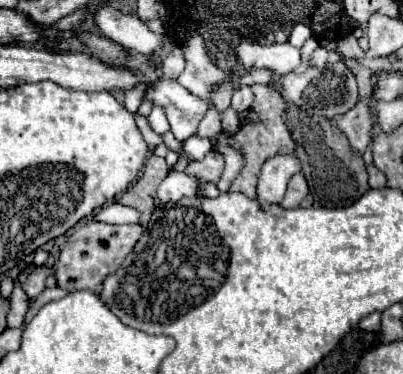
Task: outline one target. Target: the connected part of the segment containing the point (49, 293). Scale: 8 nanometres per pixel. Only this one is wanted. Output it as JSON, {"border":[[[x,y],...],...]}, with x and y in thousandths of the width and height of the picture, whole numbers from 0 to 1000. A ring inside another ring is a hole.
{"border":[[[146,767],[114,770],[97,794],[74,810],[72,829],[60,848],[57,874],[62,874],[82,853],[102,821],[127,805],[161,791],[164,786],[166,781]]]}

